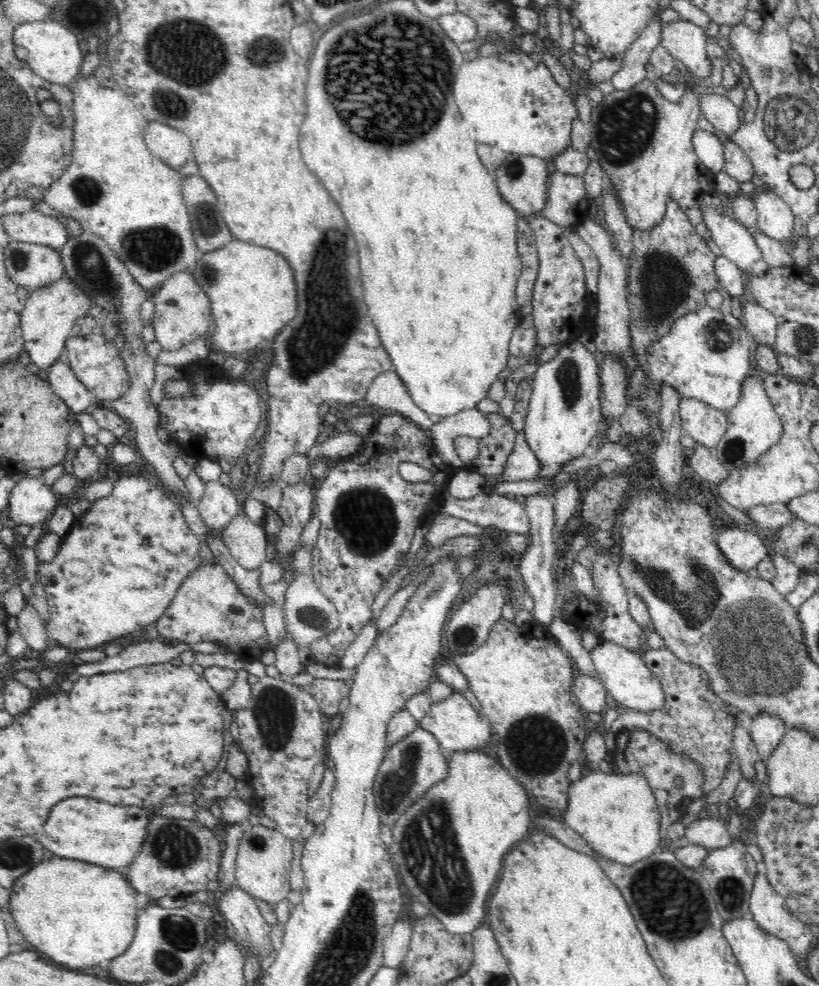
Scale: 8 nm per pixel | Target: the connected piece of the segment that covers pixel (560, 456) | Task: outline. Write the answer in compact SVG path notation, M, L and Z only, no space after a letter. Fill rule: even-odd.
M572 340L563 344L557 356L538 367L534 381L530 384L530 402L526 412L524 431L526 441L533 454L540 460L542 468L538 478L552 478L561 471L562 466L570 460L579 458L590 446L590 440L597 436L598 426L602 421L601 413L601 376L595 354L586 350L578 341Z

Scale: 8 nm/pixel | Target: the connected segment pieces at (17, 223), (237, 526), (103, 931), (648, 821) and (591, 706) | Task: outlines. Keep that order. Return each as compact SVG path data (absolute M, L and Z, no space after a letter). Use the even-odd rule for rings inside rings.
M34 208L21 214L4 215L1 219L11 240L42 244L59 252L71 235L64 220L44 215Z
M244 511L236 514L232 522L218 531L236 562L248 570L256 570L266 562L267 535L261 524L248 519Z
M46 854L46 860L40 862L37 866L32 867L27 872L24 872L14 884L10 890L11 897L9 900L9 908L11 909L11 915L16 921L18 930L21 931L25 937L26 945L31 950L50 958L56 965L77 970L78 968L90 968L90 966L103 966L110 960L114 960L118 955L124 954L124 950L130 946L130 942L134 939L138 918L138 902L136 902L136 889L128 883L128 877L120 872L116 872L112 869L106 869L102 866L89 864L88 862L74 861L66 858L61 858L55 855Z
M598 768L584 770L582 778L569 786L568 807L562 820L584 838L600 857L610 859L622 867L630 867L652 857L661 845L661 815L655 795L646 778L635 772L603 773Z
M578 673L571 685L571 694L575 702L584 710L601 713L606 706L606 690L604 683L599 677L592 677Z

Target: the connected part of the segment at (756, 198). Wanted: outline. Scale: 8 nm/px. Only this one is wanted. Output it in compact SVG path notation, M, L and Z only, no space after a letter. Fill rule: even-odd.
M769 189L751 196L757 212L757 230L781 242L789 241L794 230L792 209Z

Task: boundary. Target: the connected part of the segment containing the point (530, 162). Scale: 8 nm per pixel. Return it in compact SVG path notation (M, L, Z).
M508 153L504 162L492 172L496 188L500 191L504 201L508 201L516 213L523 218L539 214L546 206L546 194L548 194L546 180L551 173L551 160L512 153Z

